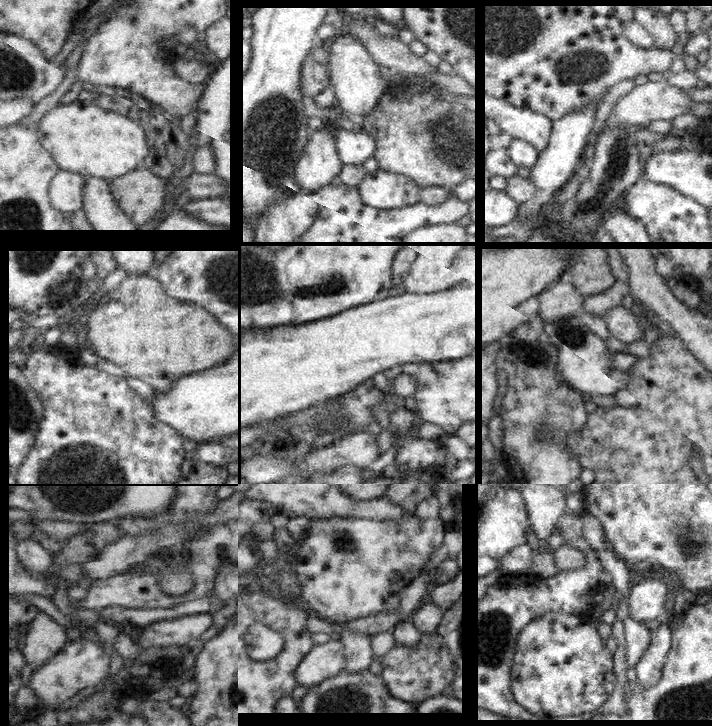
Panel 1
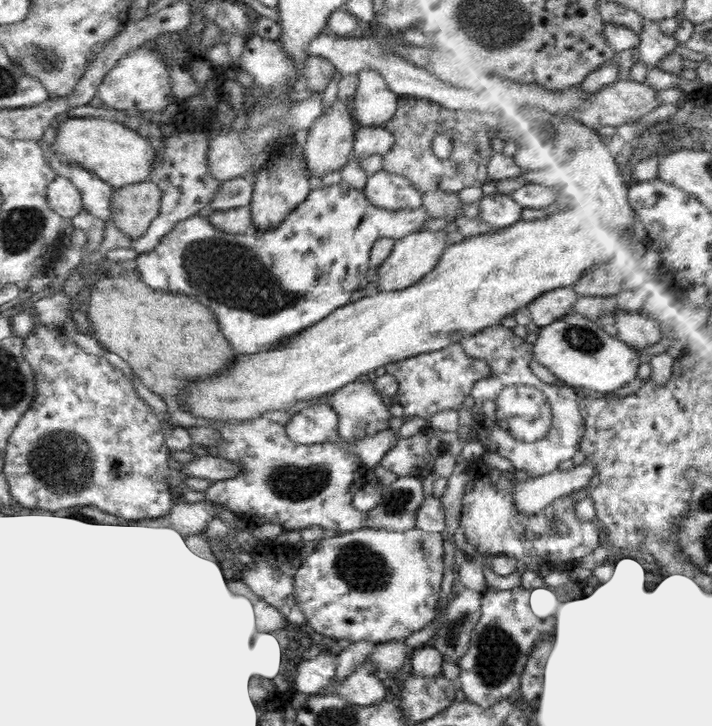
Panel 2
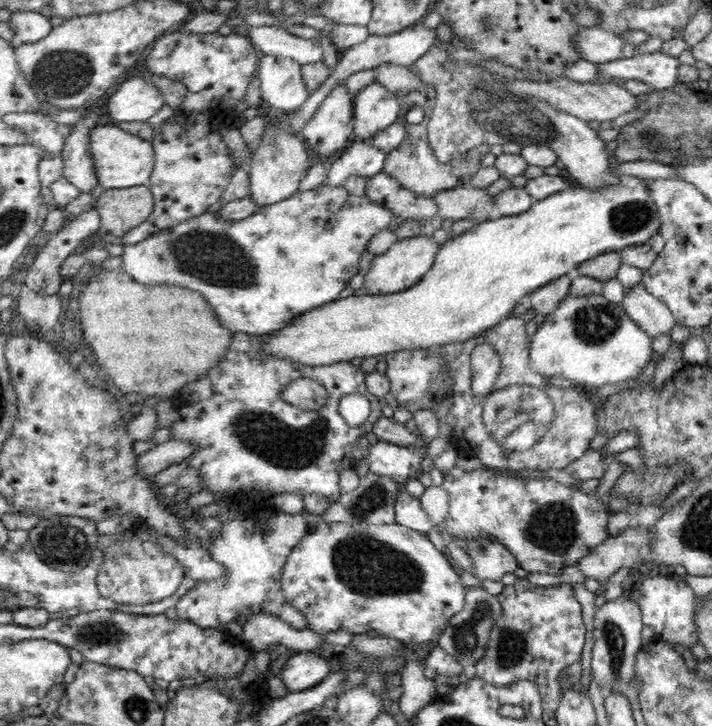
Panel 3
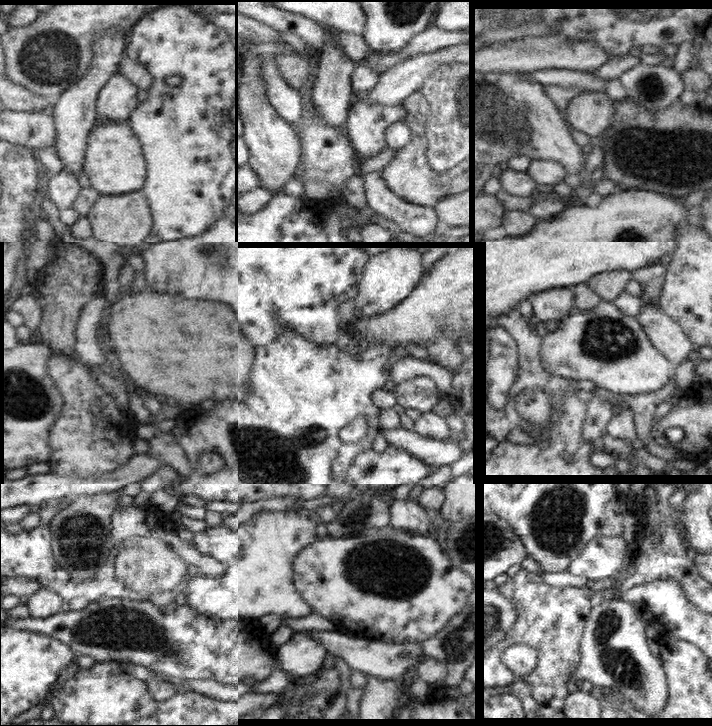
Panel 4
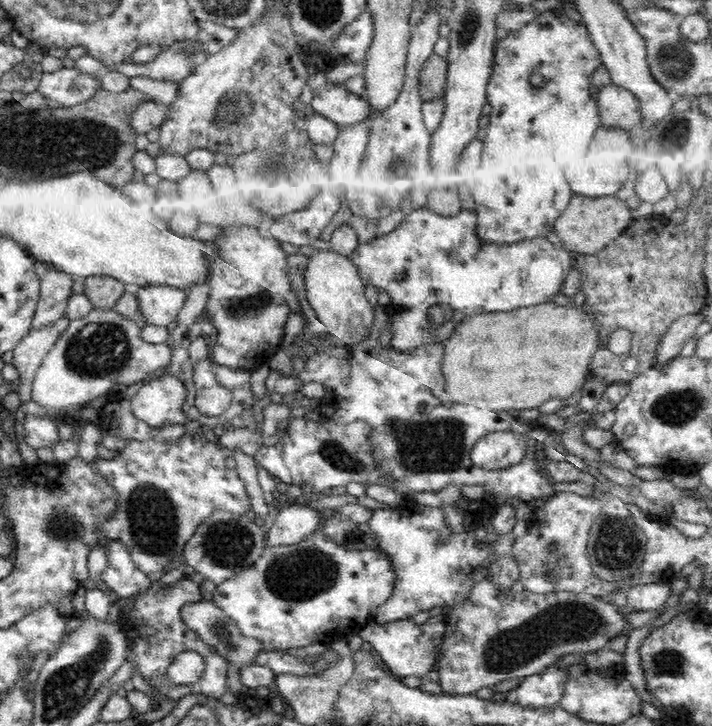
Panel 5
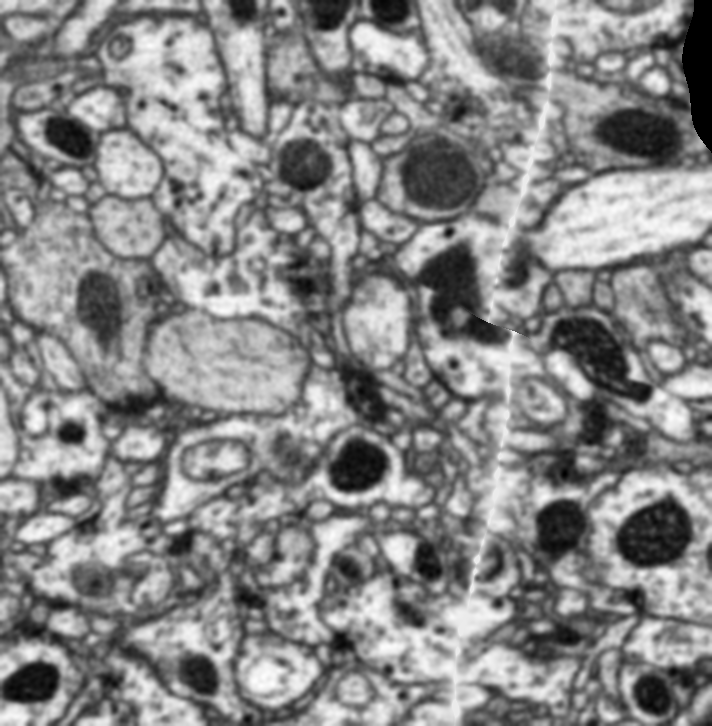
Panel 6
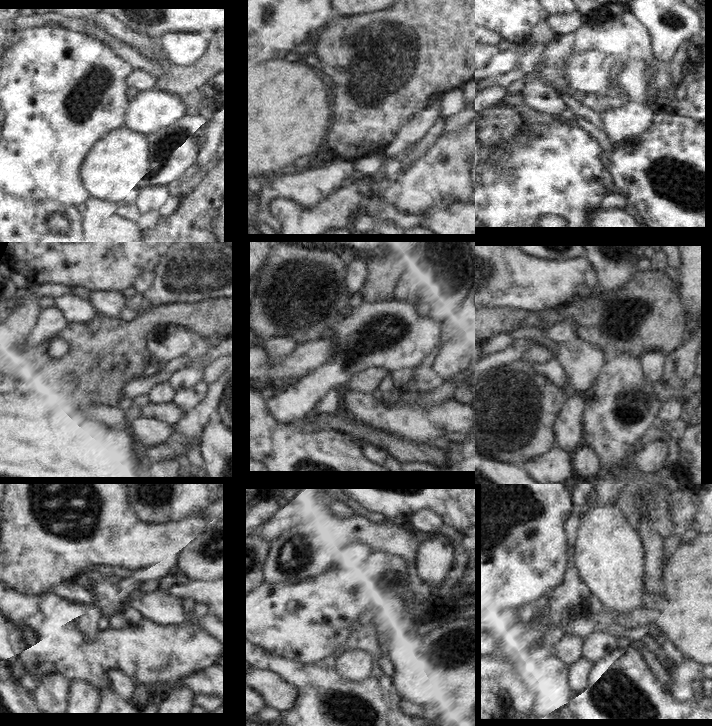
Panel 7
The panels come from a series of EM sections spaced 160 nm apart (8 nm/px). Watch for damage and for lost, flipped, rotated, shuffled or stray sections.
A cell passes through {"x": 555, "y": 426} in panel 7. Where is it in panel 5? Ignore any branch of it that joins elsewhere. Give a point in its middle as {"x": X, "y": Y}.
{"x": 349, "y": 142}

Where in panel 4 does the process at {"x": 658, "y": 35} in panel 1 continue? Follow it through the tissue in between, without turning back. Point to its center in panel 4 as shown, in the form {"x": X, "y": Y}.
{"x": 652, "y": 86}

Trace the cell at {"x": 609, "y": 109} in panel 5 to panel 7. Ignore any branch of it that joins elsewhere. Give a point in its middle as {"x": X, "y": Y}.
{"x": 153, "y": 109}

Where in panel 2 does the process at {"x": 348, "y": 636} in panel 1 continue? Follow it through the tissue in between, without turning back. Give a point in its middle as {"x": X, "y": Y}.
{"x": 363, "y": 688}

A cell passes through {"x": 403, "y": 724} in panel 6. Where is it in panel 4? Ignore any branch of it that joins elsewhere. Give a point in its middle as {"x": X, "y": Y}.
{"x": 381, "y": 698}

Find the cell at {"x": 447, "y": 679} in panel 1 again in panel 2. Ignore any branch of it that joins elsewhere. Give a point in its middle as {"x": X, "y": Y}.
{"x": 423, "y": 698}

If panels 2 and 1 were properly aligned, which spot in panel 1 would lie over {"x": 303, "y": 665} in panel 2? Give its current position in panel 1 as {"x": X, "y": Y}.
{"x": 300, "y": 657}

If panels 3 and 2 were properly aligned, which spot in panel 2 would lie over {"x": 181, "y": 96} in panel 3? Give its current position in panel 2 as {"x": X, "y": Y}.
{"x": 174, "y": 84}

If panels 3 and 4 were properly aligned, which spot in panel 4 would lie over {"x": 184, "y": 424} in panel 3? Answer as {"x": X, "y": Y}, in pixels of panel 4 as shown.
{"x": 198, "y": 433}

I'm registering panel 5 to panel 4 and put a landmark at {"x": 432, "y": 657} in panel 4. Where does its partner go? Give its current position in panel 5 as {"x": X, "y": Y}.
{"x": 266, "y": 659}

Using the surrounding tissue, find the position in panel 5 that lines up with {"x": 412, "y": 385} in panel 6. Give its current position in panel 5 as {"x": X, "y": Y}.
{"x": 300, "y": 364}

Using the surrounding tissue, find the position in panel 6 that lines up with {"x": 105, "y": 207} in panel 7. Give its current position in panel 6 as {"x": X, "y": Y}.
{"x": 137, "y": 209}

